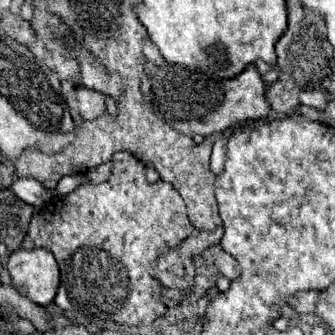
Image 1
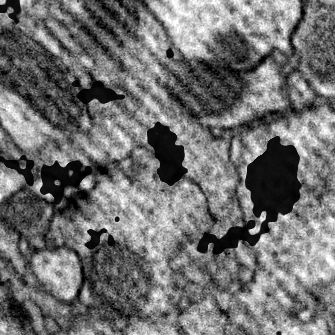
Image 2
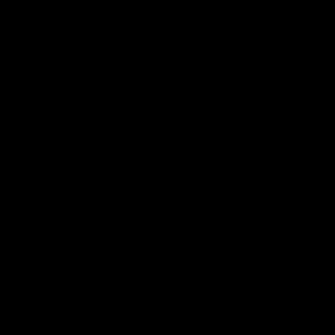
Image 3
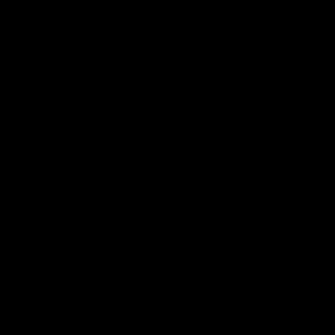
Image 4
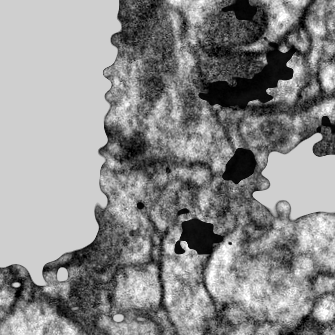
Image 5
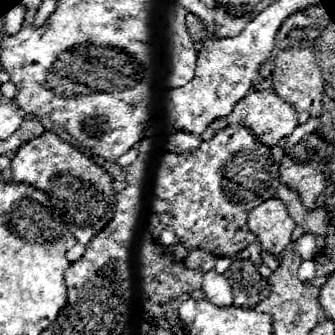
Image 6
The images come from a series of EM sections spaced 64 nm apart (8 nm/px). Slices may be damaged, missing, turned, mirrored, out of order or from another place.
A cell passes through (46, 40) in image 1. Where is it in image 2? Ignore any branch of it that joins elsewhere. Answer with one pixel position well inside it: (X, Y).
(77, 65)

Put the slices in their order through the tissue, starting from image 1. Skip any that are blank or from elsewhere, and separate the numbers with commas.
1, 2, 6, 5

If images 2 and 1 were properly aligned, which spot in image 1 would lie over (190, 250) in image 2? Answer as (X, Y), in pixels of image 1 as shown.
(168, 255)

